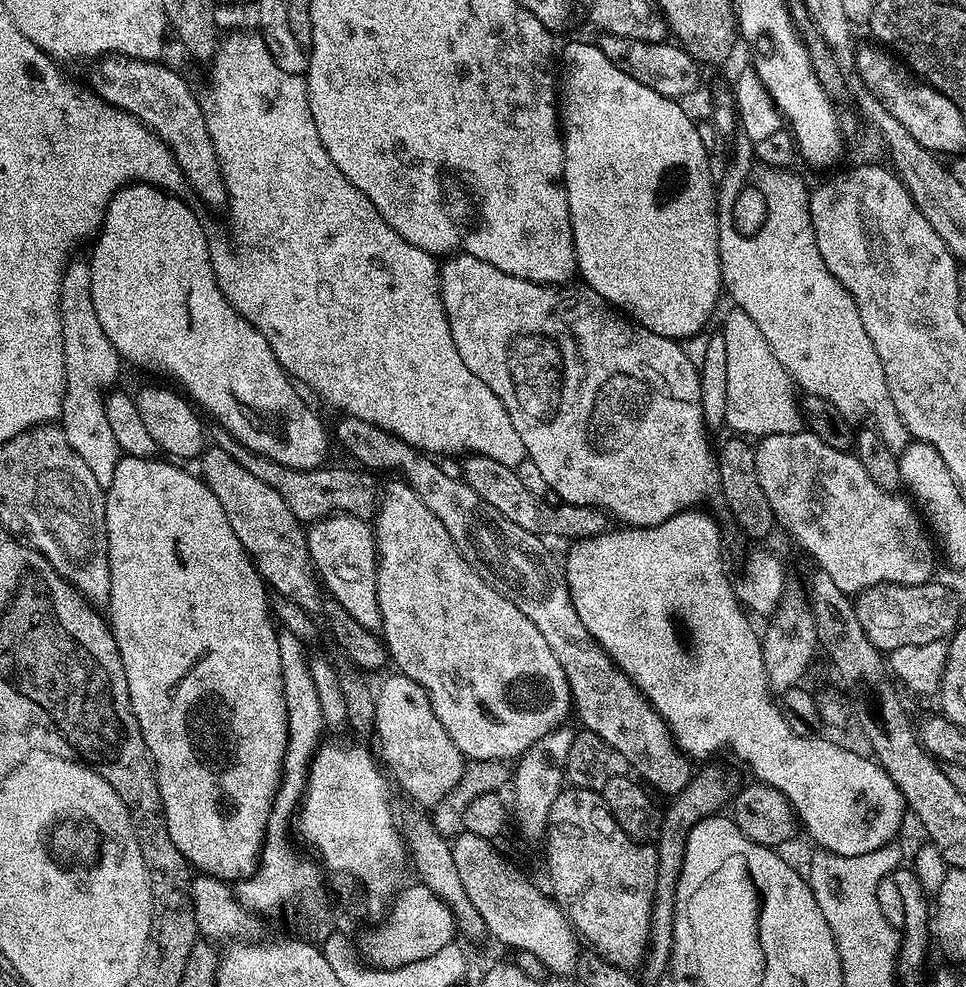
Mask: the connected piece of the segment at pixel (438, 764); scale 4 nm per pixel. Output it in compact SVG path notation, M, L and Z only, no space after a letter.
M393 674L375 689L376 730L375 739L380 739L380 752L392 767L398 783L404 787L411 803L416 806L437 804L450 790L454 790L466 763L465 756L446 734L442 722L432 709L426 690L408 676Z

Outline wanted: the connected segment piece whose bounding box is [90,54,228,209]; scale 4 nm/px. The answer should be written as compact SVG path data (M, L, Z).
M102 56L95 61L96 69L92 72L91 89L101 100L121 108L134 118L144 123L160 141L171 150L176 165L179 166L187 187L196 191L196 196L204 204L212 208L223 209L228 202L228 191L224 185L224 175L220 173L220 164L216 160L216 147L210 138L210 130L206 126L204 109L198 96L192 93L192 88L172 68L167 68L164 62L155 60L135 60L129 56Z

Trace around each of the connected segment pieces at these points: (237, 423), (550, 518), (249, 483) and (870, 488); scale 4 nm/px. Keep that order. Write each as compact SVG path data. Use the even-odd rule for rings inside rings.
M138 183L124 185L110 198L104 220L100 224L100 231L94 237L96 245L92 248L92 260L87 261L90 270L90 294L94 298L94 310L98 314L98 323L101 324L102 331L106 333L106 338L110 338L110 342L119 354L121 361L128 363L129 360L130 363L137 364L140 368L157 368L160 372L169 372L181 384L179 387L205 413L208 411L217 420L215 423L219 427L225 428L239 444L246 446L251 452L270 458L287 468L321 467L327 461L324 459L328 456L329 429L328 432L324 429L324 424L316 417L315 410L308 408L307 402L300 397L301 389L290 379L288 373L278 362L278 358L274 358L274 350L270 350L266 338L262 338L258 329L250 322L246 322L246 318L239 316L234 310L234 306L230 306L230 302L226 302L212 269L210 239L208 240L207 234L204 233L199 218L192 213L191 206L183 204L179 200L180 198L179 195L165 192L163 188L155 188L152 184Z
M475 454L465 455L463 460L462 479L464 483L470 486L470 490L474 490L474 494L478 494L478 498L482 498L487 504L494 506L494 510L498 510L498 514L502 514L502 518L515 522L517 526L522 526L522 530L530 530L535 536L541 538L561 536L562 539L568 540L567 542L585 540L609 531L610 517L603 508L563 502L552 503L553 505L544 504L548 502L539 496L530 495L526 486L522 486L515 468L507 468L502 466L502 462L494 462L494 458Z
M209 447L199 457L199 464L199 475L210 486L210 490L214 490L214 498L222 502L222 510L226 510L230 527L234 529L234 534L238 534L238 542L242 542L252 557L252 565L264 579L265 585L274 592L276 590L279 597L294 602L304 612L319 613L326 600L308 553L306 528L302 521L290 514L290 506L282 502L282 494L250 474L246 466L230 458L230 454L221 448Z
M797 430L794 434L761 436L755 445L755 449L758 482L762 485L762 494L766 494L766 502L770 502L770 510L774 510L777 525L781 529L784 527L820 563L817 564L819 571L830 574L830 578L834 578L834 586L838 586L838 590L849 594L859 594L865 592L867 588L873 588L879 584L926 584L933 579L932 571L936 568L936 560L932 557L933 541L930 539L929 533L922 527L922 520L917 509L911 503L908 505L903 500L903 495L894 492L883 492L874 482L874 478L870 478L870 474L866 474L862 462L858 462L855 454L834 450L834 446L826 446L826 442L822 442L822 438L818 438L813 432L807 430Z

